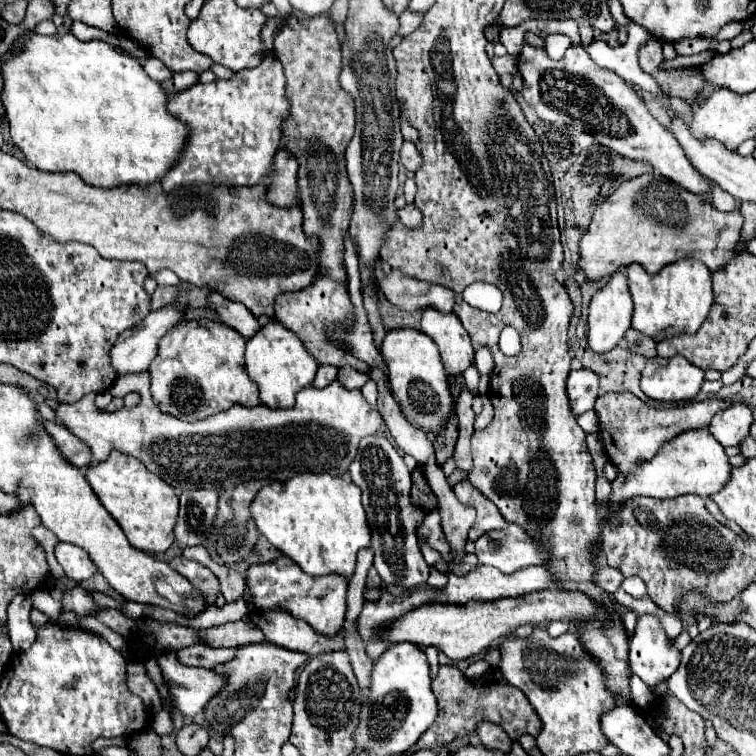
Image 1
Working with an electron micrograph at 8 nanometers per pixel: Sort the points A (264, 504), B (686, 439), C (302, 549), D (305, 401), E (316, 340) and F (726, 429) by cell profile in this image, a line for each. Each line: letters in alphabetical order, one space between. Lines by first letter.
A C
B
D
E
F

